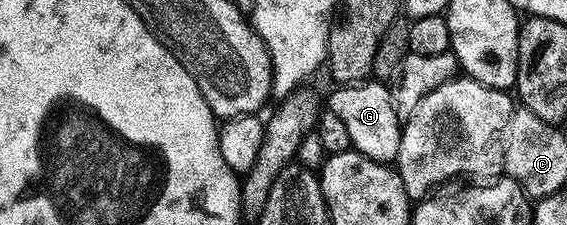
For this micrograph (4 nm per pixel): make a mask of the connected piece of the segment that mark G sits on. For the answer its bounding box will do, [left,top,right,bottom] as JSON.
[325,78,403,165]

